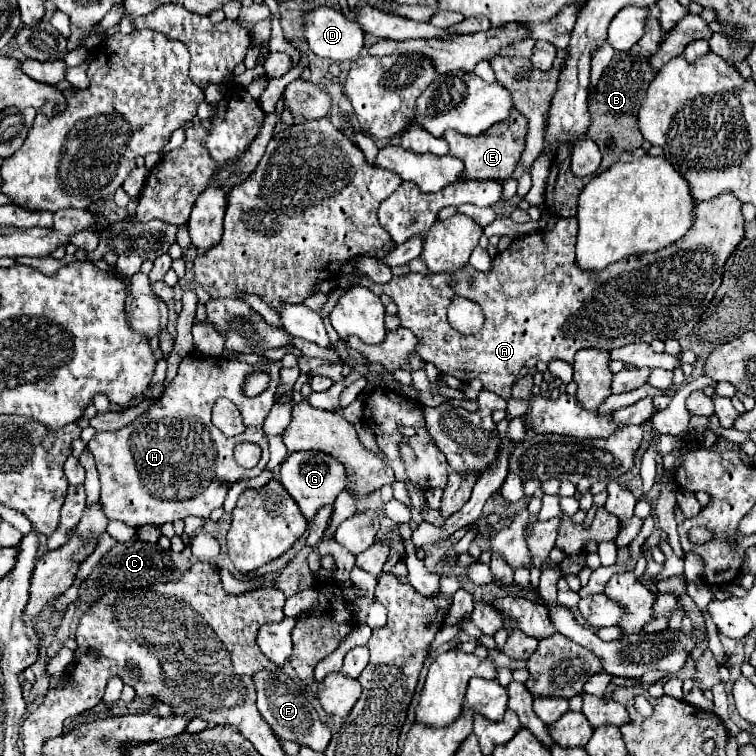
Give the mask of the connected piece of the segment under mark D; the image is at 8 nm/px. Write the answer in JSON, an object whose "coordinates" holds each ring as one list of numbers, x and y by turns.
{"coordinates":[[318,7,304,17,304,37,312,53,332,63,356,59,364,49,362,27,332,7]]}

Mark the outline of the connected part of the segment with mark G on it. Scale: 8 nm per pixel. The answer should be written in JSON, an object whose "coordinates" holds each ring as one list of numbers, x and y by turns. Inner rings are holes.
{"coordinates":[[300,451,300,453,290,453,286,457,286,461,282,463,278,481,294,497,294,501,298,503,300,511,304,513,304,517,308,521,312,521,312,517,324,505,332,505,334,499,338,497,338,493,344,491,348,477,346,477,344,465,340,461,336,461,334,457,330,457,326,453,320,453,320,451]]}

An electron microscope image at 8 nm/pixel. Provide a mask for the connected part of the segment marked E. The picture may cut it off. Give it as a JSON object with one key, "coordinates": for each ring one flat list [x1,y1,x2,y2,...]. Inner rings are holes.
{"coordinates":[[514,109,514,113,508,119,492,125,492,129,488,129,486,133,480,133,478,137,468,137,468,135,456,133,452,129,446,131,444,139,450,145,450,155,458,157,464,163,462,181,470,181,470,179,494,179,494,181,508,179,514,173,514,169,520,161,520,155,524,151,526,125,528,125,528,119]]}

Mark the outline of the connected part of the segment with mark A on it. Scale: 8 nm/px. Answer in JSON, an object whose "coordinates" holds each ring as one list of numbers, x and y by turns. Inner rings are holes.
{"coordinates":[[732,195,696,203,696,219,680,241,664,251,632,255,630,259,612,263,600,273,584,273,574,265,576,219,558,219,556,227,544,231,544,235,540,231,514,239,510,247,494,259,492,273,480,273,468,265,468,269,456,273,456,277,408,273,404,277,392,277,384,285,348,273,338,279,338,285,362,285,376,295,390,295,398,305,402,327,410,329,420,339,416,353,424,361,434,363,440,373,454,375,464,383,478,377,484,389,504,399,510,397,512,383,526,375,538,361,548,363,552,359,564,359,572,363,578,349,612,351,636,341,676,339,682,349,700,355,700,363,694,363,692,371,692,377,698,377,706,359,704,343,700,341,704,309,708,309,708,301,712,301,722,285,728,253,732,253,732,247,744,237,740,207,742,203],[450,279,454,279,456,285,450,285],[454,293,482,307,484,325,476,335,458,337,458,331,448,323,446,311],[676,293,706,295,704,301,702,297,698,301,698,295,692,295,692,299,688,297,686,305,690,311,676,311]]}

